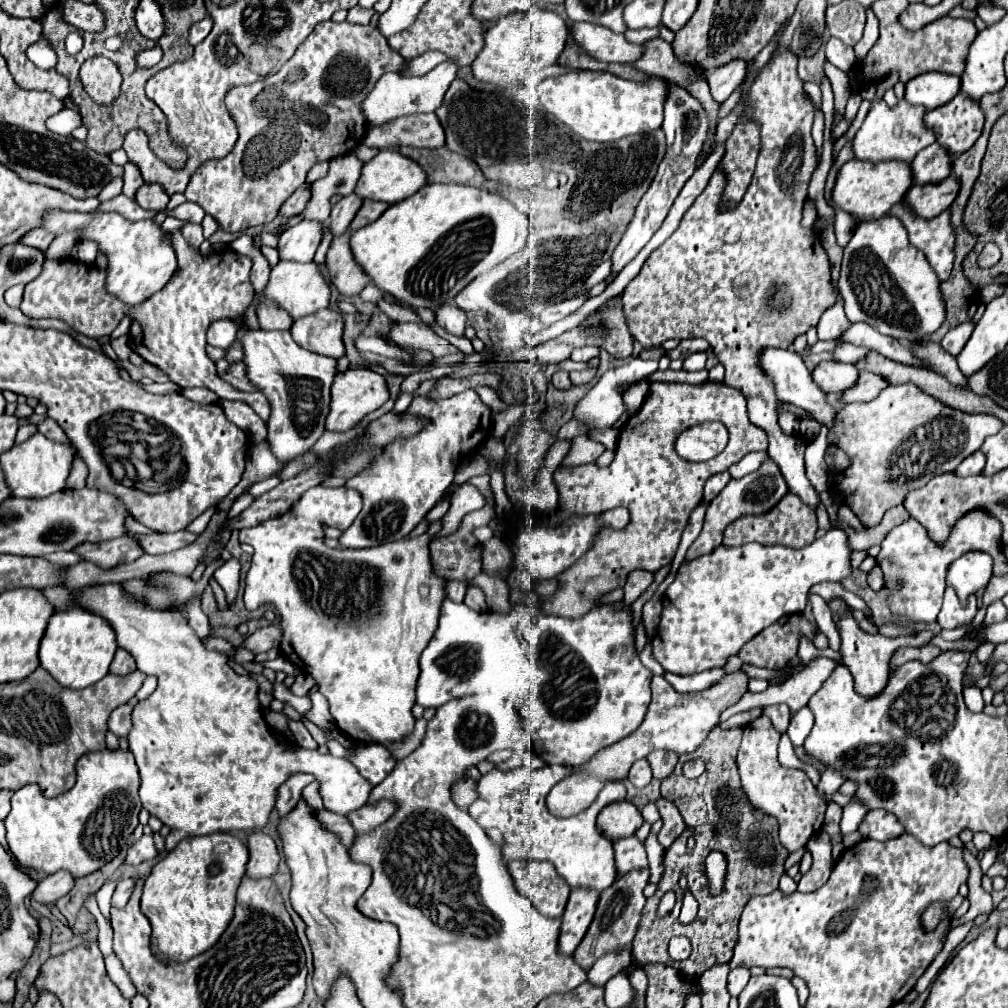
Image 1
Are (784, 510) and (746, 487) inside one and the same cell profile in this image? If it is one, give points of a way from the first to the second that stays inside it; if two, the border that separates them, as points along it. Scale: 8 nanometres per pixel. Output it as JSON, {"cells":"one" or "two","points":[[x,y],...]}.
{"cells":"two","points":[[723,545],[723,533],[734,520],[742,516],[760,515],[767,512],[776,506],[789,491]]}

